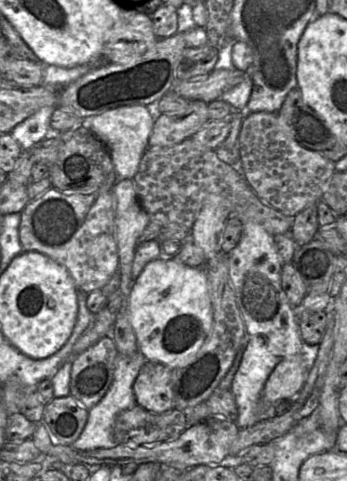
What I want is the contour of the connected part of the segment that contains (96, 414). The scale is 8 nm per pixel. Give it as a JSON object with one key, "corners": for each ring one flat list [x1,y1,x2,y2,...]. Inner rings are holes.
{"corners":[[140,350,134,355,127,356,120,353,117,355,112,383,103,398,88,410,87,423,79,438,71,445,74,449,86,451,97,448,113,448,118,445,113,433,114,421,121,411,137,404,133,384,146,361,148,360]]}

